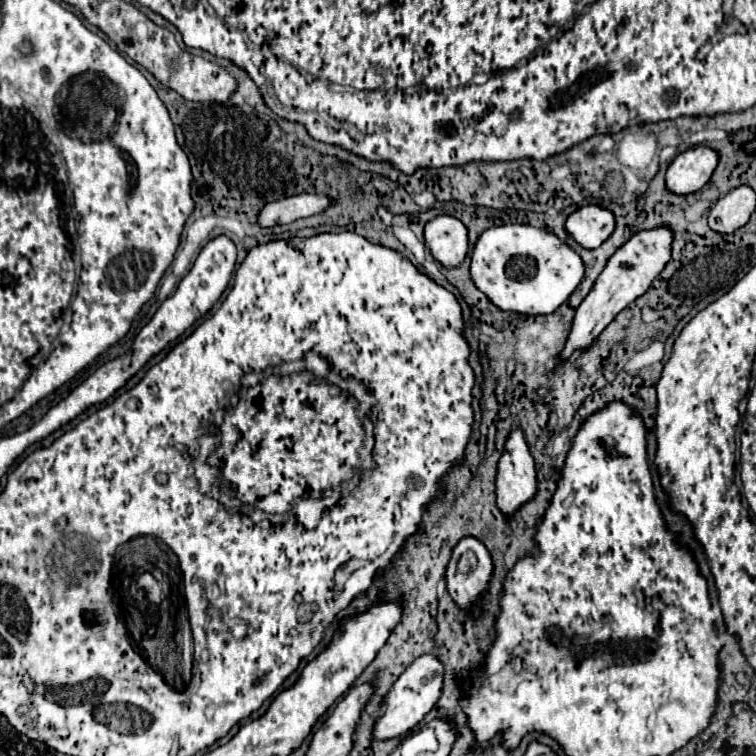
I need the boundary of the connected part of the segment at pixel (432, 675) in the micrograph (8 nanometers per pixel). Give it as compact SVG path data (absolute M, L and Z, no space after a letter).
M426 654L420 656L418 660L414 660L406 672L392 684L390 692L384 698L384 712L382 716L378 716L378 720L374 722L372 728L372 736L378 740L390 740L390 738L398 738L398 736L406 736L408 730L412 730L414 726L420 724L420 720L434 708L434 704L440 698L440 690L442 690L442 678L444 678L444 668L442 664L436 660L436 656Z

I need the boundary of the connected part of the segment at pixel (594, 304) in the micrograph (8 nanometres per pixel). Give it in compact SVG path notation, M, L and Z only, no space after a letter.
M668 226L640 230L610 256L604 270L596 278L592 290L588 292L588 296L582 300L582 304L576 310L574 324L568 336L568 352L564 352L564 360L568 360L574 354L574 350L592 346L592 342L614 320L614 316L650 288L652 280L664 270L664 266L670 260L672 240L674 240L674 234Z

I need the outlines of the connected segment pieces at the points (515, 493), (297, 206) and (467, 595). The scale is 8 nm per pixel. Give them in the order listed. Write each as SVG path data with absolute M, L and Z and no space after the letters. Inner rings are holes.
M520 426L512 428L498 460L496 496L498 508L510 516L536 494L536 470L528 442Z
M300 194L300 196L290 196L278 202L270 202L264 208L260 208L256 222L262 228L278 226L278 224L290 224L294 220L312 216L322 212L330 200L320 194Z
M466 536L452 550L452 558L446 566L446 588L460 608L464 608L464 610L474 608L478 598L488 588L490 574L492 574L490 552L478 538ZM466 552L476 554L476 566L470 568L468 572L460 572L458 562L460 562L462 554L466 554Z

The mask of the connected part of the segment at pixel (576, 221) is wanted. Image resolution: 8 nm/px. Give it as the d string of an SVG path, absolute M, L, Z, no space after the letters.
M582 206L568 216L564 228L582 248L598 248L614 232L614 216L600 206Z

